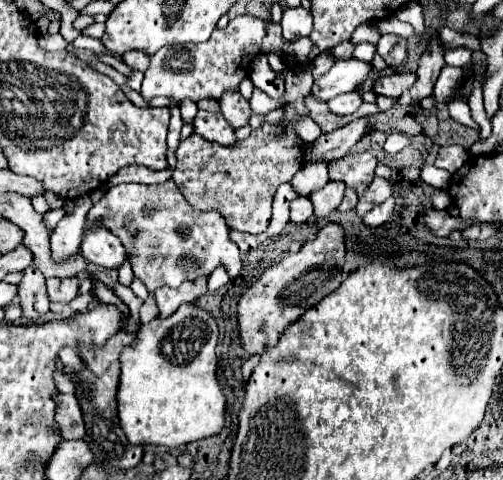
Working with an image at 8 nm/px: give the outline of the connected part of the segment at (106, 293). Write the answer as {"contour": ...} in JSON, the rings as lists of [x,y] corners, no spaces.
{"contour":[[[95,281],[95,289],[97,289],[95,295],[97,295],[99,301],[105,301],[105,303],[113,303],[113,305],[117,305],[117,307],[129,317],[129,309],[127,309],[127,305],[125,305],[125,303],[123,303],[123,301],[121,301],[121,299],[119,299],[119,297],[107,287],[107,285],[103,285],[101,281]]]}

